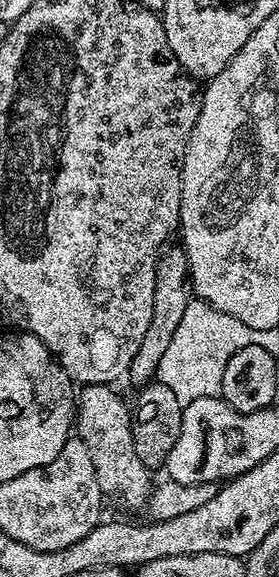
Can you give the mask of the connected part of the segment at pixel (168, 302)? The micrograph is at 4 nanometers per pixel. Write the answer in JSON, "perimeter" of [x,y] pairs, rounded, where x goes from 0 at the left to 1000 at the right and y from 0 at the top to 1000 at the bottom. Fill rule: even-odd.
{"perimeter":[[[606,425],[581,433],[563,464],[556,466],[556,529],[541,536],[541,563],[527,563],[527,579],[484,612],[455,645],[455,657],[487,667],[516,667],[566,648],[573,626],[599,608],[599,598],[627,579],[656,541],[685,520],[685,492],[677,487],[677,454],[663,444],[663,432],[645,425]],[[624,426],[624,428],[620,428]]]}

